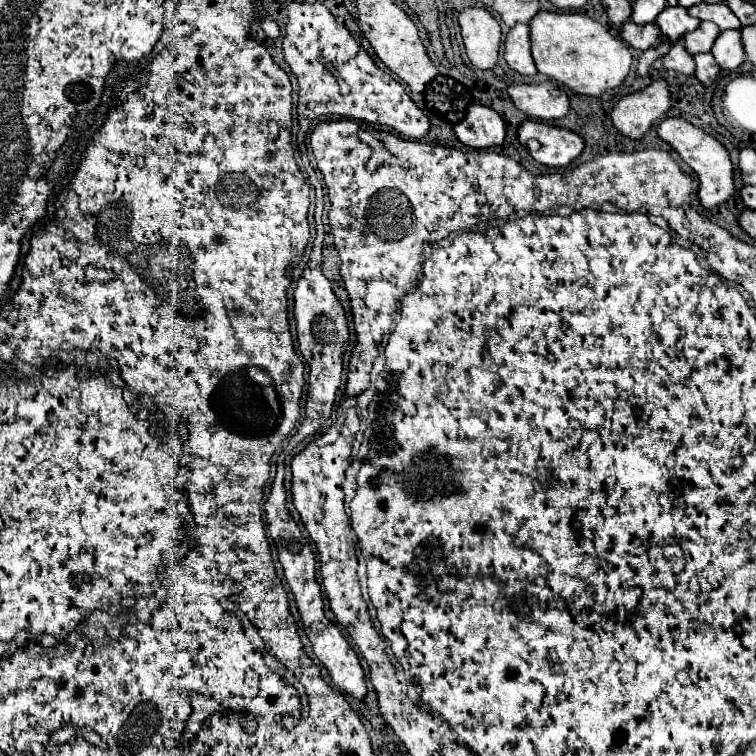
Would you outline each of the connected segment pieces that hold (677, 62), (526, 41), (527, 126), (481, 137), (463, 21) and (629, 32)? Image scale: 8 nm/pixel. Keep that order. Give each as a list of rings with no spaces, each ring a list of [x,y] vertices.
[[[682,38],[670,48],[670,52],[662,58],[662,62],[664,62],[664,68],[676,70],[676,72],[686,74],[686,76],[692,76],[694,68],[696,68],[694,58],[692,58],[692,54],[686,52],[686,46],[684,46]]]
[[[516,24],[508,38],[506,38],[506,50],[504,50],[504,60],[508,66],[524,76],[534,76],[536,64],[530,54],[530,28],[528,24]]]
[[[522,122],[518,128],[518,140],[526,144],[530,138],[538,140],[542,148],[532,152],[532,158],[546,166],[570,166],[584,150],[584,138],[572,130],[550,126],[544,122]]]
[[[472,104],[464,120],[454,126],[454,132],[470,148],[492,148],[506,140],[506,122],[492,108]]]
[[[482,6],[464,8],[458,16],[462,40],[470,62],[480,70],[490,70],[498,60],[500,24],[490,10]]]
[[[626,22],[622,28],[620,28],[620,36],[622,40],[626,40],[630,46],[638,48],[638,50],[648,50],[656,44],[662,44],[662,42],[668,42],[660,28],[656,24],[636,24],[636,22]]]

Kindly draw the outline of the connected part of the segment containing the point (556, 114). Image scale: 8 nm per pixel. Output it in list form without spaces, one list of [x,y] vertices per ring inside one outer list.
[[[554,82],[544,84],[512,84],[508,88],[516,108],[530,118],[556,120],[570,112],[570,100],[564,88]]]

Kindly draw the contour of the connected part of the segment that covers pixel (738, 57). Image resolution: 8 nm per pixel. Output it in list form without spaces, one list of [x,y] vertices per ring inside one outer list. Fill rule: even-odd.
[[[742,30],[722,32],[712,46],[712,54],[724,70],[736,70],[746,58],[746,52],[742,46]]]

